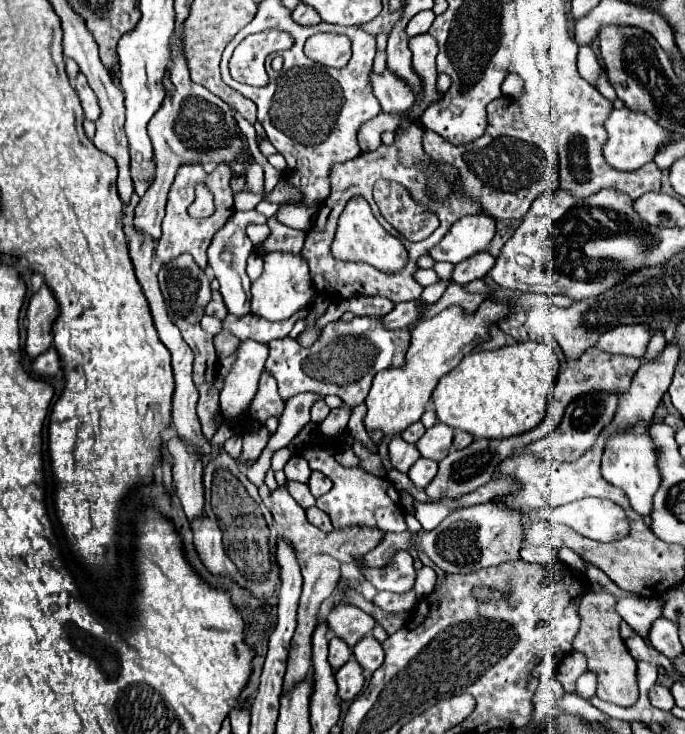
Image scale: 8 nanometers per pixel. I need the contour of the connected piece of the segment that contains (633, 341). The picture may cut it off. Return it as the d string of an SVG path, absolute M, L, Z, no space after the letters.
M621 325L601 335L595 347L607 353L621 353L643 359L647 353L649 339L651 339L651 327L647 325Z

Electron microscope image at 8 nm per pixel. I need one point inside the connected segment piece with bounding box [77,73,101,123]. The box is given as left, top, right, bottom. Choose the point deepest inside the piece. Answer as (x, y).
(92, 110)

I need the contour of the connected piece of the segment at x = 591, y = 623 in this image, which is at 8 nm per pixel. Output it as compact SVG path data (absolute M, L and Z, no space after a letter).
M591 585L589 593L583 597L579 615L581 615L581 627L579 633L575 635L573 649L581 651L587 657L587 663L593 673L599 675L599 685L597 685L597 697L621 707L631 707L639 699L639 689L637 689L637 661L629 655L625 641L619 635L619 623L621 617L615 611L617 597L605 591L601 585Z

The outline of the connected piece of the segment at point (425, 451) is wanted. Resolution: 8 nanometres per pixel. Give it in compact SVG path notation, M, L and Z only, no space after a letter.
M437 423L431 429L427 429L425 435L417 441L417 449L421 457L441 461L449 453L451 443L453 443L453 429L443 423Z

